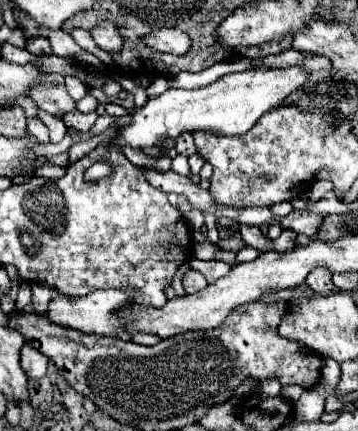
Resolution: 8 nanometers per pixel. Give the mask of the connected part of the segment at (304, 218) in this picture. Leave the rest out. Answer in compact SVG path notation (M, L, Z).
M292 210L284 220L284 228L294 228L300 234L306 234L310 238L316 238L324 224L324 216L318 212L308 212L308 210Z

